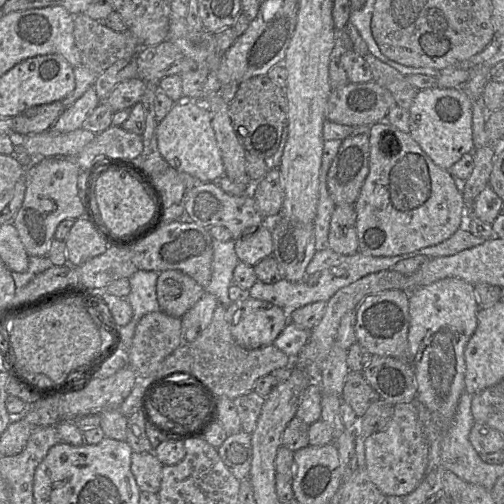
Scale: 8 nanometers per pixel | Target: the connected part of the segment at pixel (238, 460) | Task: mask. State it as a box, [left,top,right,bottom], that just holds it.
[217,430,252,480]

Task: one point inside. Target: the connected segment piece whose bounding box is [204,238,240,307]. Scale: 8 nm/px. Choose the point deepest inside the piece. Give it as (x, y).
(224, 261)

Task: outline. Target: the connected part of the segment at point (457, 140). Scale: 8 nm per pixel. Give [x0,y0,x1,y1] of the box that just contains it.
[410,65,493,170]

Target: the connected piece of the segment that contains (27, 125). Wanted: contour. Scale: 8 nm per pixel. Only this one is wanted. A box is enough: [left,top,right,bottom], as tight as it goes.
[11,101,64,137]

